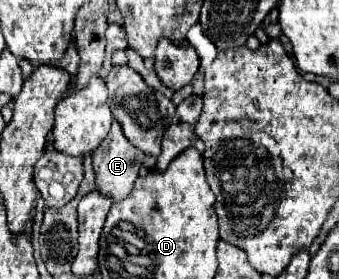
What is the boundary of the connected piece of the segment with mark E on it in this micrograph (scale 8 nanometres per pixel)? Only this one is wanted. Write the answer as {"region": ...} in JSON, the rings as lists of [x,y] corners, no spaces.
{"region":[[[114,120],[106,140],[92,154],[96,172],[96,190],[112,200],[126,198],[144,162],[144,154],[134,148],[122,134],[120,124]]]}

